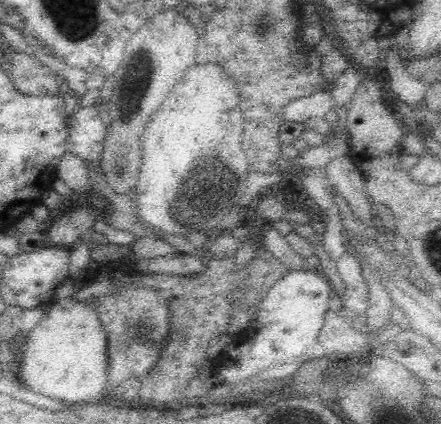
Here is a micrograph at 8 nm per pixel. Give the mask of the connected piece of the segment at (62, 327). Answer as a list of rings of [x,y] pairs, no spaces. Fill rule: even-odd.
[[[68,297],[55,299],[45,309],[45,314],[29,331],[20,346],[18,379],[23,387],[31,391],[63,401],[65,405],[77,405],[77,403],[91,403],[102,400],[102,392],[107,381],[107,334],[101,328],[101,322],[97,318],[97,312],[91,302],[69,301]]]

